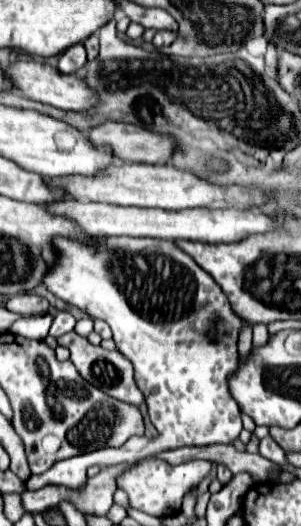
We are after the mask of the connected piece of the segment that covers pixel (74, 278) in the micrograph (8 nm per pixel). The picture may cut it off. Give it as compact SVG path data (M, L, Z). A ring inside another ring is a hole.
M122 236L108 238L100 248L90 248L80 242L56 238L56 248L60 250L60 258L56 260L52 272L44 278L46 288L64 302L88 312L92 318L108 322L114 332L116 348L134 364L136 382L146 398L148 414L158 430L158 436L152 440L130 440L120 448L102 448L66 458L64 462L56 462L48 474L30 476L30 480L25 483L26 489L33 491L46 484L78 488L84 486L90 466L106 468L180 446L232 444L242 432L242 420L240 408L228 390L228 382L238 368L238 336L244 328L244 322L232 310L232 304L214 278L168 240Z

